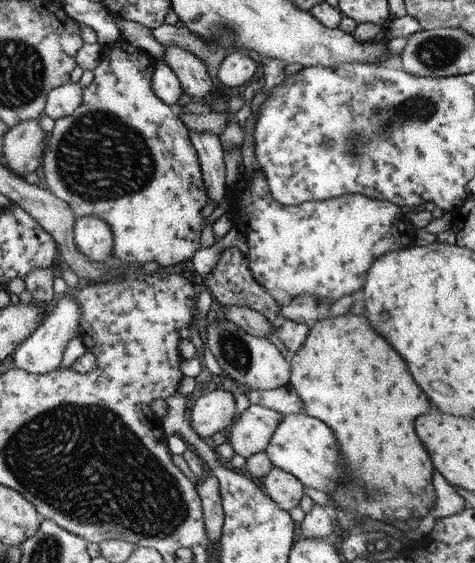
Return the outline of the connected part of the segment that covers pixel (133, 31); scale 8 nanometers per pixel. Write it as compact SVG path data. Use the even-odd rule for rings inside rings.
M116 18L118 30L120 30L120 38L127 39L128 44L132 44L134 48L149 53L156 61L162 61L164 56L164 48L162 44L158 44L152 36L152 29L138 24L133 20L123 20Z

